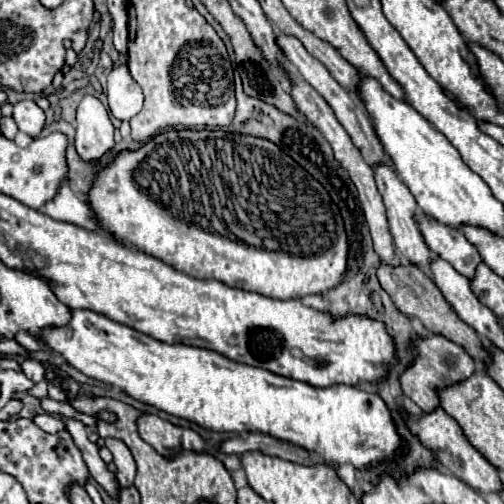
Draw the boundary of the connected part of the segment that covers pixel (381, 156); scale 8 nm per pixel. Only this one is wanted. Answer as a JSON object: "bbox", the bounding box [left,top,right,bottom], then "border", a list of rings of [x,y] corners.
{"bbox":[276,32,392,166],"border":[[[278,32],[276,44],[278,44],[280,52],[284,54],[284,58],[286,58],[286,60],[304,76],[304,80],[306,80],[308,84],[312,84],[312,88],[330,104],[330,108],[334,110],[338,122],[346,128],[346,132],[350,134],[352,142],[360,148],[364,160],[366,160],[370,166],[376,166],[376,164],[380,164],[380,162],[392,164],[390,158],[384,154],[382,144],[380,144],[378,138],[374,136],[374,128],[372,128],[372,122],[370,122],[370,118],[368,118],[364,106],[362,106],[354,96],[350,96],[350,92],[348,92],[346,88],[342,88],[342,86],[330,76],[330,72],[326,72],[326,66],[324,66],[320,60],[314,60],[314,56],[310,56],[310,54],[306,52],[306,48],[302,48],[302,42],[300,42],[296,36],[286,36],[286,34]]]}

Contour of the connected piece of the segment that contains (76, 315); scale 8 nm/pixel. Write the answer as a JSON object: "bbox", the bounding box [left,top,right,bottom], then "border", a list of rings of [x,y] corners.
{"bbox":[42,310,400,468],"border":[[[72,310],[72,320],[64,328],[52,328],[42,332],[42,342],[52,350],[62,354],[74,368],[90,378],[122,388],[128,396],[150,404],[168,414],[196,422],[202,428],[216,432],[262,432],[284,442],[306,448],[308,452],[320,454],[336,464],[352,464],[354,468],[366,468],[380,460],[394,456],[400,446],[400,436],[396,434],[394,422],[382,398],[372,392],[360,392],[354,386],[334,384],[328,388],[314,388],[306,382],[290,380],[272,374],[264,368],[254,368],[228,360],[226,356],[186,346],[186,344],[166,344],[146,336],[134,328],[118,324],[92,310]]]}

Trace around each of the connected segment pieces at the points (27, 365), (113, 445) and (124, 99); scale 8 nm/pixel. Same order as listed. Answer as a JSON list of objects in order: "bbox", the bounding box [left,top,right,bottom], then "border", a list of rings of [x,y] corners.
[{"bbox":[22,358,45,384],"border":[[[32,358],[22,362],[22,370],[24,370],[24,374],[26,374],[35,384],[40,382],[45,376],[44,365],[40,364],[38,360],[32,360]]]},{"bbox":[106,438,136,488],"border":[[[106,438],[106,448],[114,456],[116,478],[118,478],[120,488],[130,488],[134,484],[134,476],[136,476],[136,464],[134,464],[134,458],[132,458],[130,450],[126,448],[124,442],[114,440],[114,438]]]},{"bbox":[106,64,142,120],"border":[[[120,64],[108,74],[106,84],[106,96],[108,96],[108,108],[118,120],[130,120],[142,110],[142,90],[132,80],[127,65]]]}]

